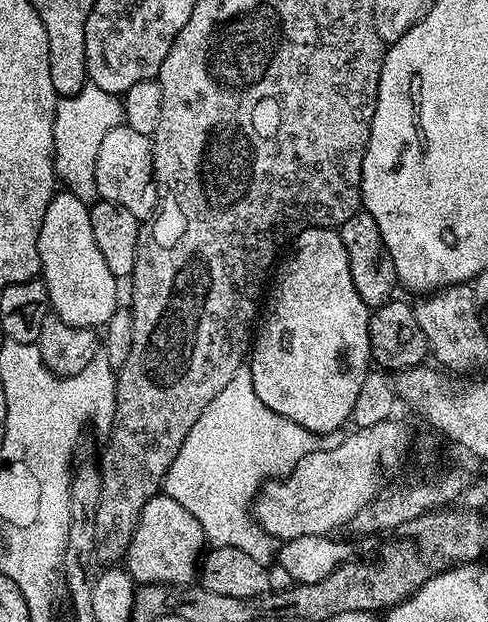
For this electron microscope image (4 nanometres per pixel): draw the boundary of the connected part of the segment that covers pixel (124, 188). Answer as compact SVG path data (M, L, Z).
M125 124L112 128L112 132L104 136L100 152L96 156L96 188L101 201L120 204L120 208L128 208L128 212L132 212L132 216L139 220L149 219L158 207L158 184L154 181L154 144L151 135L136 132L136 128Z

